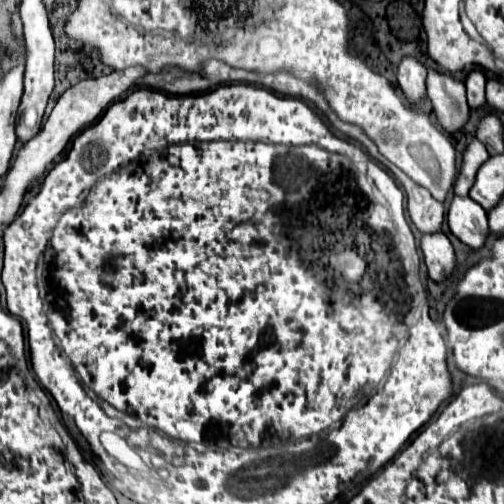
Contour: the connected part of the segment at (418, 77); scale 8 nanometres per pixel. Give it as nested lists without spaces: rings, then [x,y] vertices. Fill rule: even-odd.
[[[403,56],[403,60],[399,62],[397,82],[407,100],[413,104],[419,104],[425,96],[425,74],[425,66],[413,56]]]

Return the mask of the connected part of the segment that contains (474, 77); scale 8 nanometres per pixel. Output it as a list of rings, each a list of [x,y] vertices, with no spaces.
[[[471,68],[465,78],[467,100],[471,108],[479,108],[485,104],[485,74],[479,68]]]

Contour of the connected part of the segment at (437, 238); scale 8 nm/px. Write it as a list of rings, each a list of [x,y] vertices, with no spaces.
[[[425,232],[421,236],[421,252],[429,270],[429,276],[435,282],[451,276],[455,268],[455,254],[449,238],[443,232]]]

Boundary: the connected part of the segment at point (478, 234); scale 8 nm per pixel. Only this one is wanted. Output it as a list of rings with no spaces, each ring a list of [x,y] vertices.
[[[453,196],[447,212],[447,222],[451,232],[471,248],[481,248],[489,226],[481,204],[473,202],[469,196]]]

